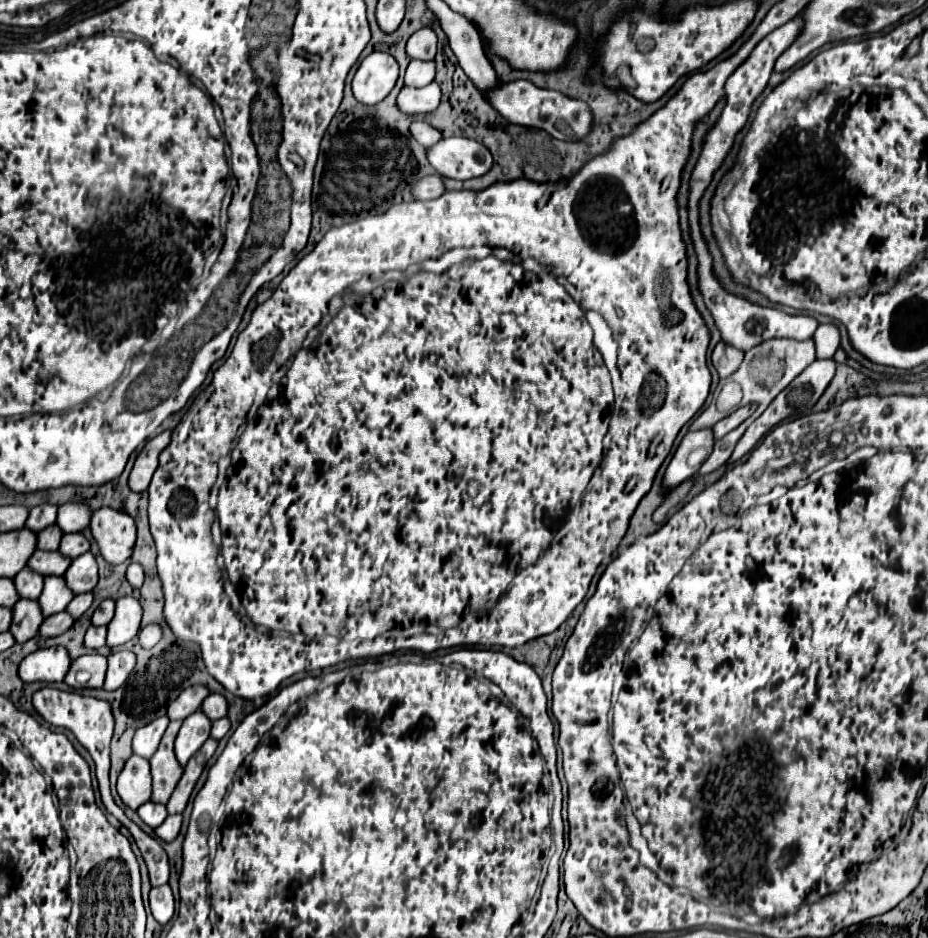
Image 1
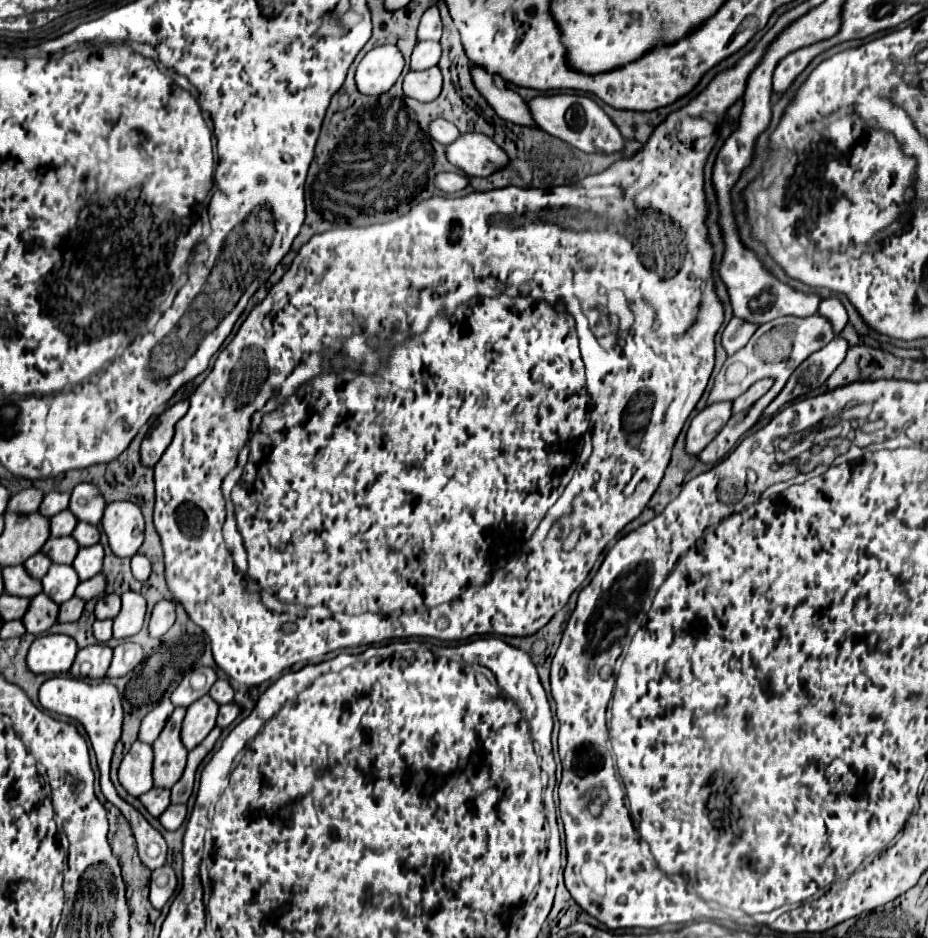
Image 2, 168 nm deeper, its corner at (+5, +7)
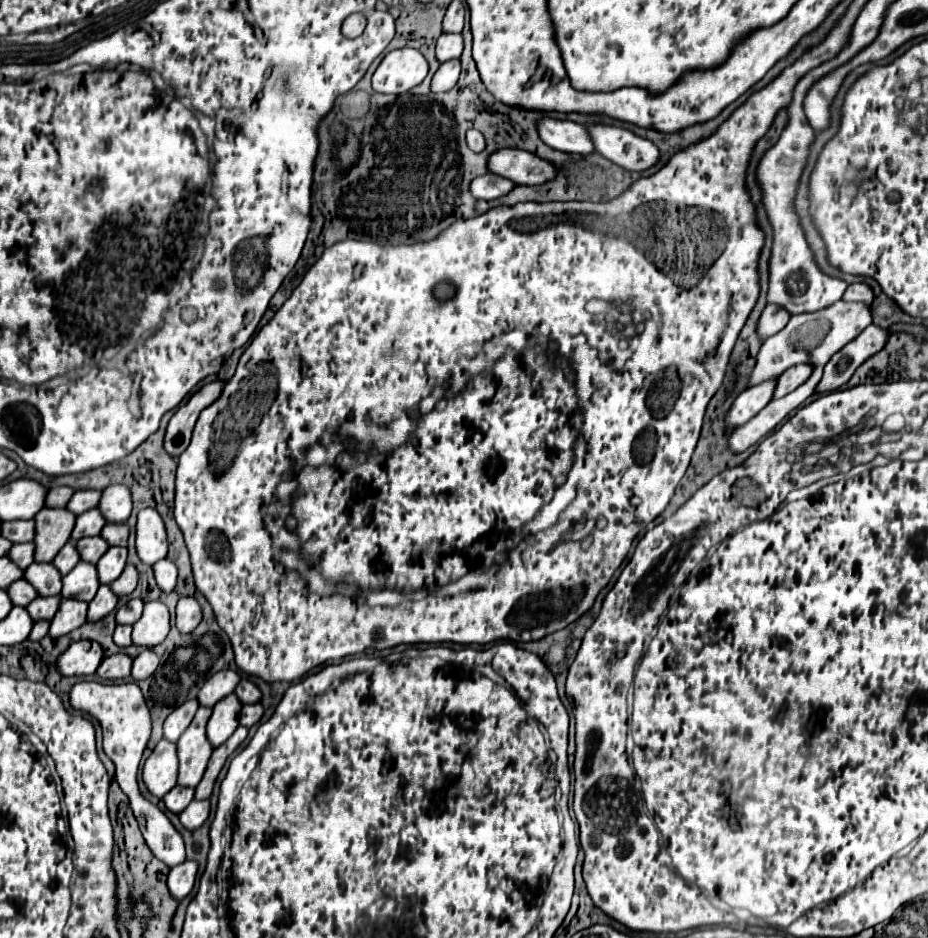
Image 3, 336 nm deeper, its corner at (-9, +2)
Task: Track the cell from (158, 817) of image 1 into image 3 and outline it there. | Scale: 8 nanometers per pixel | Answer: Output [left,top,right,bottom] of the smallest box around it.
[164,785,194,813]

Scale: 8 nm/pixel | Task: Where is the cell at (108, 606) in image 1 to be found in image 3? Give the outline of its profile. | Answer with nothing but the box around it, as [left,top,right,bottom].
[116,599,144,625]

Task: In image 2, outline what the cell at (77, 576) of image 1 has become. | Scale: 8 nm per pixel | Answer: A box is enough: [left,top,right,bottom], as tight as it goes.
[72,544,104,580]

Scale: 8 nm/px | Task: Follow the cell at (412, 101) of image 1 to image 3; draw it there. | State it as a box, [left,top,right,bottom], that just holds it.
[432,59,460,93]

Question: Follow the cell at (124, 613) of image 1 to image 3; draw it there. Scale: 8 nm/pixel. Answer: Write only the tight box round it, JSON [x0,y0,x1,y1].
[132,601,170,647]

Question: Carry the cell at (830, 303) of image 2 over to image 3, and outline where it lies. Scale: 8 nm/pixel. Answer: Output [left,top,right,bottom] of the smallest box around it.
[842,283,874,303]

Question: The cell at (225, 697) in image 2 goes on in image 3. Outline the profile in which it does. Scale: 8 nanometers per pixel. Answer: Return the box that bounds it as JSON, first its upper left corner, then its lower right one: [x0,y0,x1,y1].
[234,679,262,703]

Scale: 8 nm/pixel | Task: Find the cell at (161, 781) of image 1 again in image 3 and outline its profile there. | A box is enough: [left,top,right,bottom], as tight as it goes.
[178,707,214,787]

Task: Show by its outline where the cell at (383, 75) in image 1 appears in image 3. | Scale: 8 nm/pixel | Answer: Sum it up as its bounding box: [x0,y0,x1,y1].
[372,49,428,95]

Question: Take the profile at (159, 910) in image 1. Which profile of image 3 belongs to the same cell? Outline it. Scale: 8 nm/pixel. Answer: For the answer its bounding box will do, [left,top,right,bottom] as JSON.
[168,861,198,899]

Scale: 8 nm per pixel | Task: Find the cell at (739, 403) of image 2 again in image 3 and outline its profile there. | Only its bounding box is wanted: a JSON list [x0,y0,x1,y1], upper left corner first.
[774,363,812,399]

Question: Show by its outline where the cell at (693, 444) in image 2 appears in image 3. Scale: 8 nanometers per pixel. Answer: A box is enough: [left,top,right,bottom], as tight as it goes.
[726,377,776,427]

